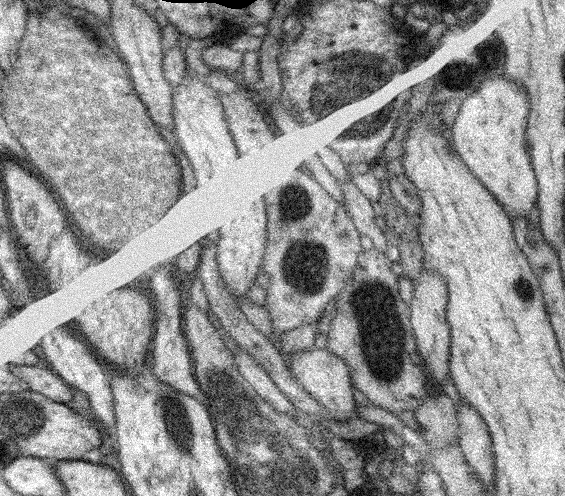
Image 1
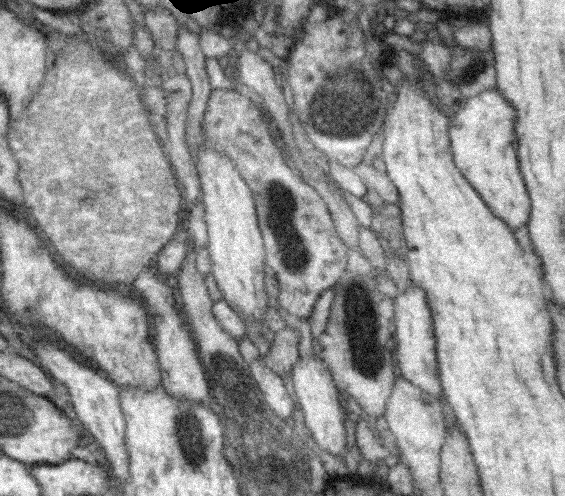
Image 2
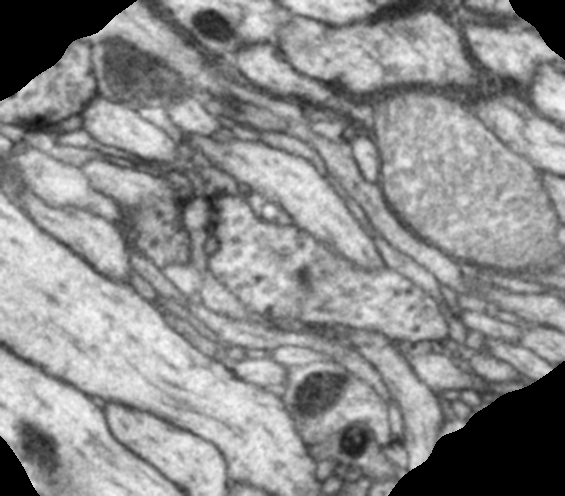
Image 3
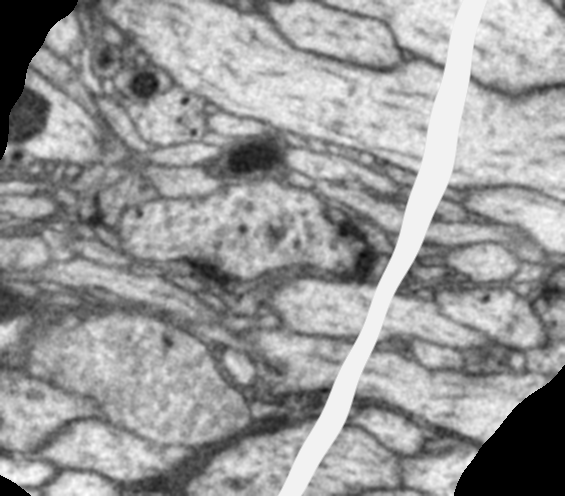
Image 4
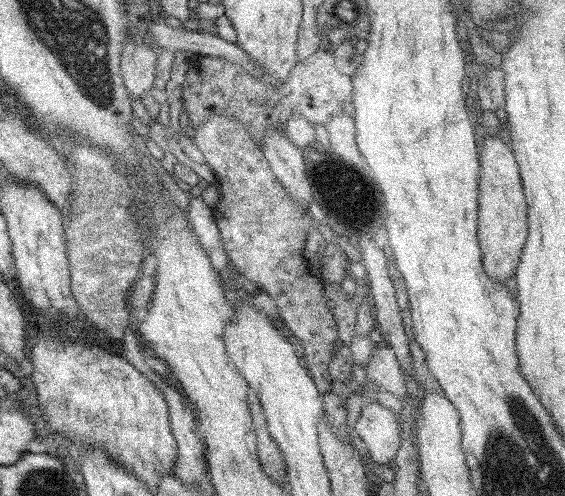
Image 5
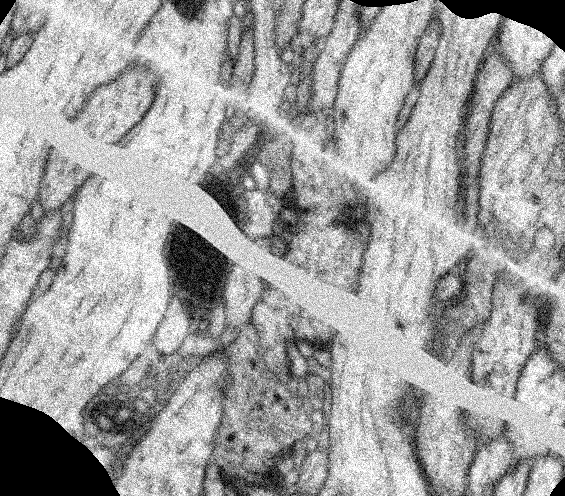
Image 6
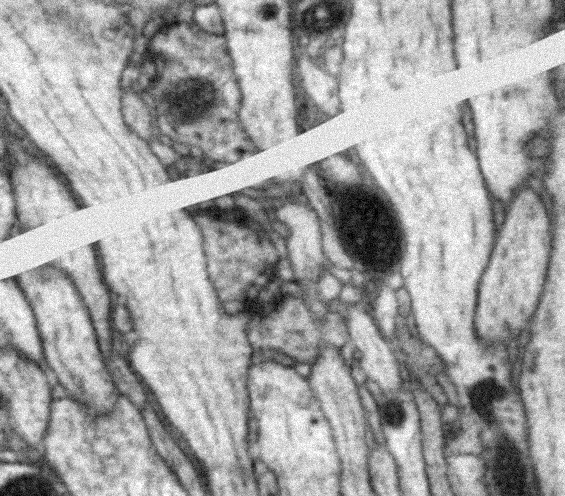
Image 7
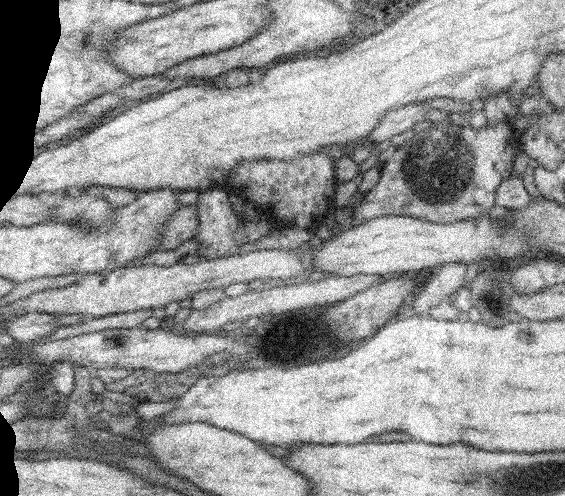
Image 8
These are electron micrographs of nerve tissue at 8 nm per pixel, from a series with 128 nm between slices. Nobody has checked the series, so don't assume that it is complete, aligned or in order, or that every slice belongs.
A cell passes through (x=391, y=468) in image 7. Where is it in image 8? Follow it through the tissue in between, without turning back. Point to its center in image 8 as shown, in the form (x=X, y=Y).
(x=28, y=328)

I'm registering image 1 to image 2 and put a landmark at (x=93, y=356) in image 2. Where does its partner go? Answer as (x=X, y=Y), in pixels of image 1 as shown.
(x=102, y=368)

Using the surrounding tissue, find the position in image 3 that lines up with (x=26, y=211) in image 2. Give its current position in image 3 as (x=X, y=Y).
(x=492, y=126)

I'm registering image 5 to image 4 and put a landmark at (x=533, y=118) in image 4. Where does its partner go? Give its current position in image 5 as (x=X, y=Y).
(x=521, y=380)

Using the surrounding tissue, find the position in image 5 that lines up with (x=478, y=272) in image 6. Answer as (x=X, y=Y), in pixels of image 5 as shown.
(x=112, y=331)

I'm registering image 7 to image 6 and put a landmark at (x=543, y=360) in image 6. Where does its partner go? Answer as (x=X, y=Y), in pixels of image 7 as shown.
(x=14, y=310)

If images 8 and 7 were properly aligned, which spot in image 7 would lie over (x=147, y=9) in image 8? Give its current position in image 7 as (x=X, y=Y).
(x=60, y=414)

